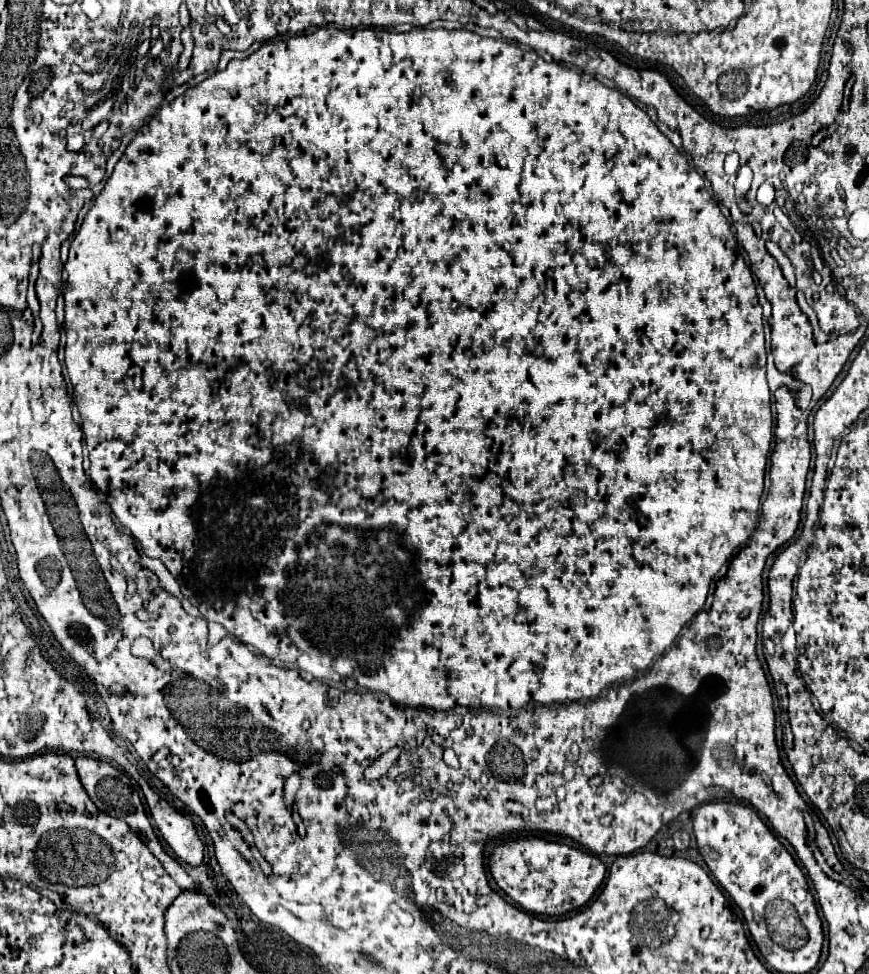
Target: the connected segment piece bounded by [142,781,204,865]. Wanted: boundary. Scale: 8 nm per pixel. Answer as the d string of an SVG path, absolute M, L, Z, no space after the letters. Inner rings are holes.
M146 781L142 783L142 791L164 841L170 845L176 857L190 865L200 865L204 857L204 847L202 841L198 839L191 818L170 807L168 801L164 801L158 793L154 793Z

